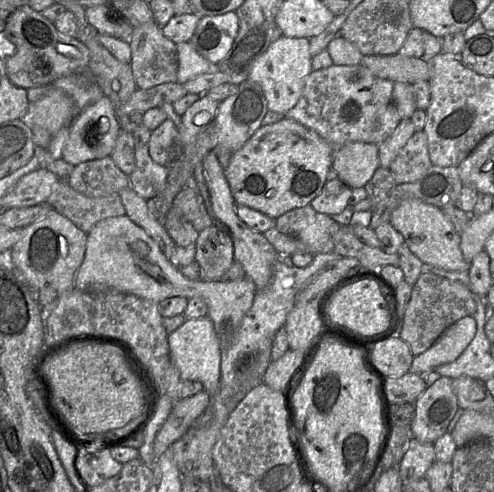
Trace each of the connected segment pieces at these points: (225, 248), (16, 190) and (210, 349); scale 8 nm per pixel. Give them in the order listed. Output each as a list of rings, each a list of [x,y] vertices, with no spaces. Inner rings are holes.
[[[212,224],[199,232],[195,245],[195,260],[202,268],[205,280],[222,280],[235,262],[230,234],[224,228]]]
[[[39,168],[22,177],[18,183],[2,199],[2,208],[22,208],[46,203],[59,177],[47,170]]]
[[[186,319],[186,321],[168,337],[173,364],[180,372],[181,380],[199,381],[205,391],[214,396],[220,382],[221,351],[219,341],[211,319]]]

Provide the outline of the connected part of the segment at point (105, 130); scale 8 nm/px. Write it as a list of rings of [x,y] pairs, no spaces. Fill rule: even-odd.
[[[103,96],[97,102],[78,111],[66,126],[66,131],[67,138],[61,148],[61,158],[67,163],[76,166],[83,162],[111,156],[121,132],[121,125],[111,99]],[[95,123],[97,124],[95,125]],[[98,128],[99,131],[89,140],[92,136],[90,131]]]

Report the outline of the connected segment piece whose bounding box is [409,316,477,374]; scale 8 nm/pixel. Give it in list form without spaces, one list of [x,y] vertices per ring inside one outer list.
[[[472,316],[464,317],[449,328],[425,352],[414,356],[410,371],[428,373],[456,360],[474,339],[477,323]]]

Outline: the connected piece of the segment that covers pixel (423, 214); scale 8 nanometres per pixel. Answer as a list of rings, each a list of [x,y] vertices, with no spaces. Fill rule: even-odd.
[[[407,199],[394,209],[390,222],[404,236],[409,250],[426,266],[437,266],[458,272],[469,271],[471,264],[465,259],[461,249],[461,232],[441,207],[418,199]]]

